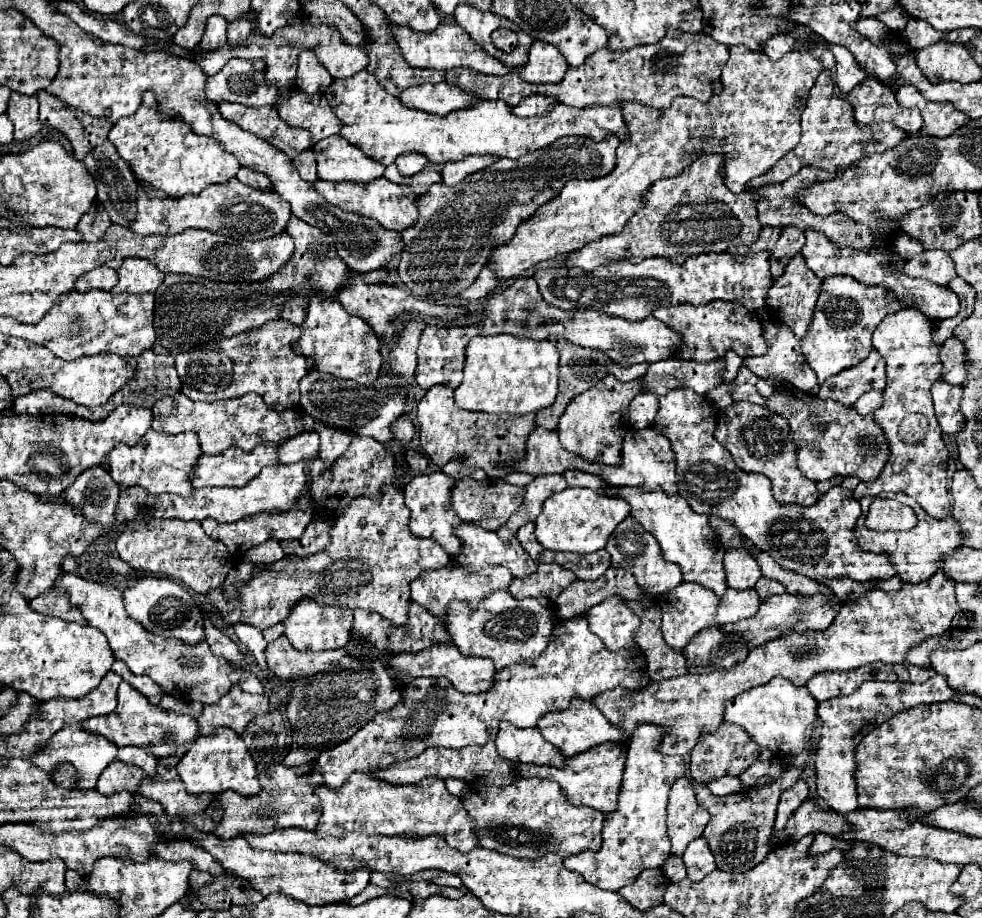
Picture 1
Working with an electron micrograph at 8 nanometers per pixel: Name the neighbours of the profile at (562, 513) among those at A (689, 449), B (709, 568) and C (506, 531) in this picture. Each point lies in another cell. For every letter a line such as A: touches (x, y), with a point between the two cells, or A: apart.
A: apart
B: touches (626, 502)
C: touches (546, 499)

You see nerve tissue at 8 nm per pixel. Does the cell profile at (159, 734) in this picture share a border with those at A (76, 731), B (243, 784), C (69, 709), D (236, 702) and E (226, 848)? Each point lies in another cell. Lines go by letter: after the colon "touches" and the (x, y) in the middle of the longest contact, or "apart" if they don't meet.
A: touches (100, 735)
B: touches (193, 740)
C: touches (109, 712)
D: touches (198, 725)
E: apart

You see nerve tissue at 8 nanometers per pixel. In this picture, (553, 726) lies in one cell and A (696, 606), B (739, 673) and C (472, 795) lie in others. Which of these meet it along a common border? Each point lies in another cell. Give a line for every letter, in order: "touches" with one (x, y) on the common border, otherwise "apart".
A: apart
B: touches (608, 719)
C: apart

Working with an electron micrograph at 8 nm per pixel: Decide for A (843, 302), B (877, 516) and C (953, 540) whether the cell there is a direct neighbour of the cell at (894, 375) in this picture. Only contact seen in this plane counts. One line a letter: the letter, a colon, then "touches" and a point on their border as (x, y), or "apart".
A: touches (880, 322)
B: touches (884, 495)
C: touches (920, 505)

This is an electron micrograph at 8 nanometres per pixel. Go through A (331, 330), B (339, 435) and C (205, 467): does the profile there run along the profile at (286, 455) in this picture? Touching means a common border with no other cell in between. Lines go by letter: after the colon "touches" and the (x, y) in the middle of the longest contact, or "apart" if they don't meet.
A: apart
B: touches (319, 440)
C: touches (278, 452)

